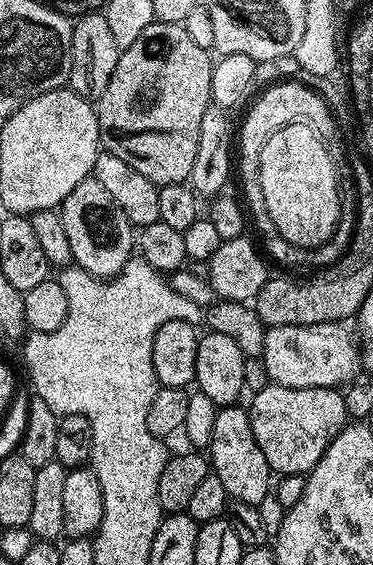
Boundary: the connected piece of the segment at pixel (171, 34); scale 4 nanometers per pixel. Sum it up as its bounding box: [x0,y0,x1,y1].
[95,22,215,185]

